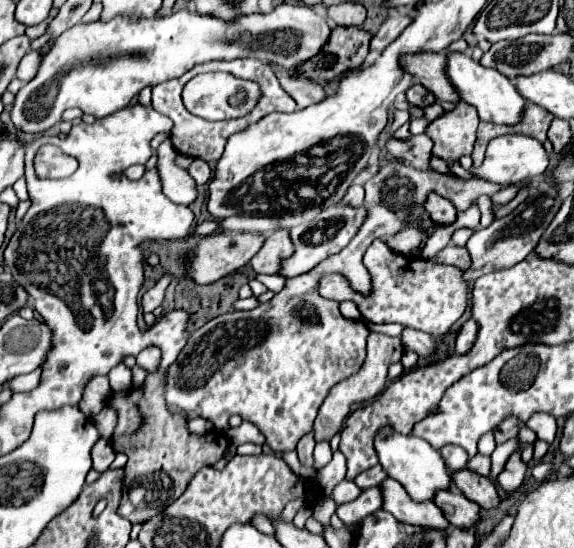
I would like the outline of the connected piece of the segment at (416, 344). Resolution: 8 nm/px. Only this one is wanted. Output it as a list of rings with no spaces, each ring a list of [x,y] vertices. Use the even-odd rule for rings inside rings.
[[[407,328],[403,334],[401,334],[401,342],[405,344],[407,350],[415,352],[419,358],[429,358],[435,354],[437,350],[437,342],[433,336],[425,334],[425,332],[417,332],[413,328]]]

